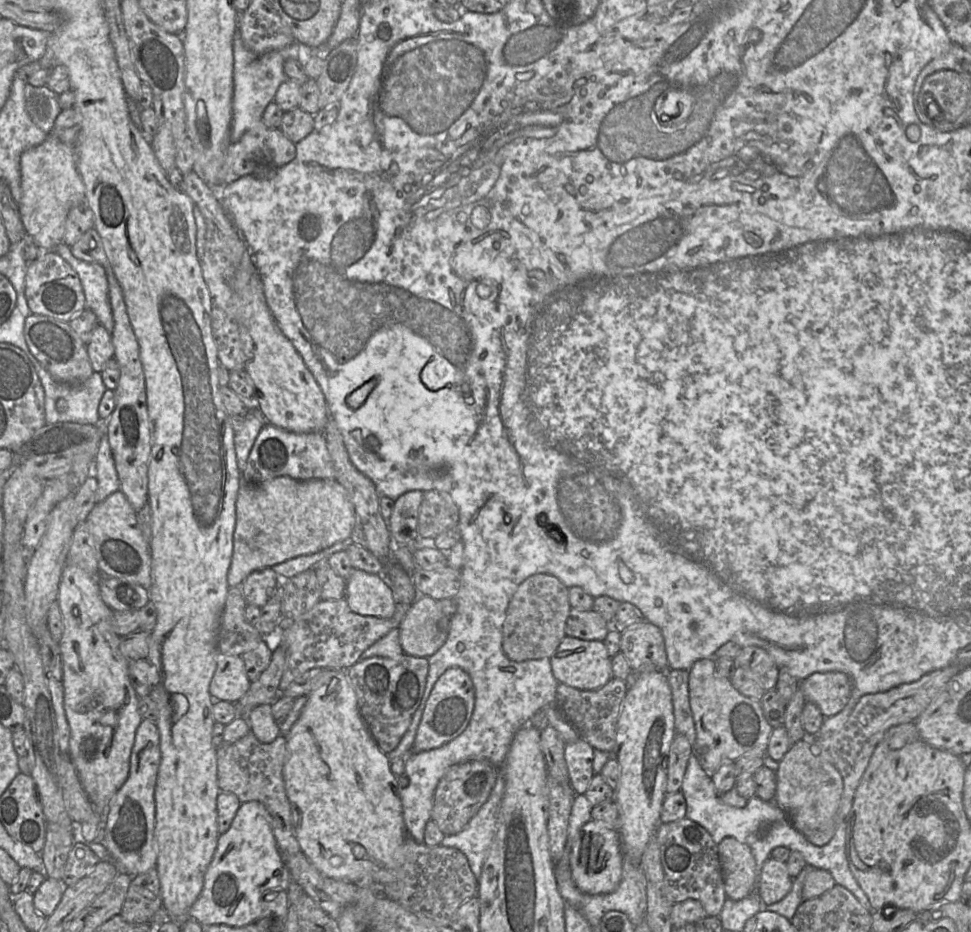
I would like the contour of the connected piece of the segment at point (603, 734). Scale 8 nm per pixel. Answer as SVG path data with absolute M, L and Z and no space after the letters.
M616 677L595 690L580 690L559 683L554 706L594 749L612 752L616 744L617 722L628 687L628 681Z

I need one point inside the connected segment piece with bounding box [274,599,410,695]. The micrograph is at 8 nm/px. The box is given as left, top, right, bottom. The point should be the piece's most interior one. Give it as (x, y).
(330, 635)

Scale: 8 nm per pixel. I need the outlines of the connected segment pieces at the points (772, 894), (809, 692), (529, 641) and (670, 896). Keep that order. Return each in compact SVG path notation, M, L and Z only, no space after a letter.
M770 856L758 876L757 891L764 904L774 904L788 894L792 881L786 863Z
M840 671L816 672L800 682L799 689L806 701L817 705L825 718L833 716L847 705L852 682Z
M547 573L527 577L511 597L502 626L502 649L512 661L548 658L566 636L566 621L571 610L568 588Z
M684 817L661 823L656 836L664 872L662 891L665 897L673 903L698 900L708 916L719 916L727 896L717 845L710 833L700 824Z

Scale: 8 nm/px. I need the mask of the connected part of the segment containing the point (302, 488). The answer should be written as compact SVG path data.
M281 476L259 484L241 482L236 499L233 555L227 576L229 588L240 587L253 571L272 568L298 556L312 555L337 542L350 540L354 523L354 507L344 488L334 479L295 480Z

